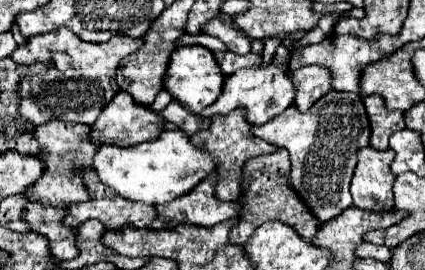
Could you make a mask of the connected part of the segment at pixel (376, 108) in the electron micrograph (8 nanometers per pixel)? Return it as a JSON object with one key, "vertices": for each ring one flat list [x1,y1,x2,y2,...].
{"vertices":[[368,95,364,97,364,105,368,111,370,127,372,127,372,137,370,145,374,149,388,149,388,139,394,131,404,129,404,113,400,111,390,111,384,105,384,99,380,95]]}

